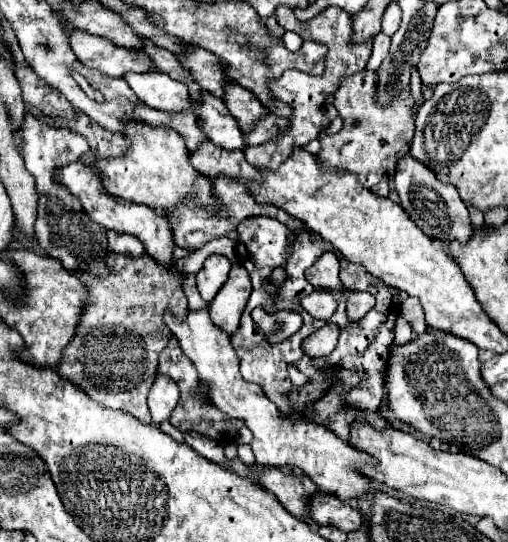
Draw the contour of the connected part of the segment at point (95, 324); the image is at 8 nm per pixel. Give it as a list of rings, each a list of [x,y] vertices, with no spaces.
[[[213,238],[203,248],[175,260],[173,268],[161,266],[155,258],[149,258],[149,254],[125,258],[109,252],[105,256],[109,276],[97,276],[85,270],[75,272],[89,290],[89,306],[85,306],[81,322],[77,322],[77,334],[73,342],[65,346],[65,354],[61,354],[55,372],[79,386],[89,398],[95,398],[95,402],[129,412],[137,420],[151,424],[147,394],[155,382],[159,352],[171,338],[163,322],[163,312],[187,312],[187,298],[175,274],[197,274],[211,254],[223,254],[235,262],[235,242],[231,238]]]

